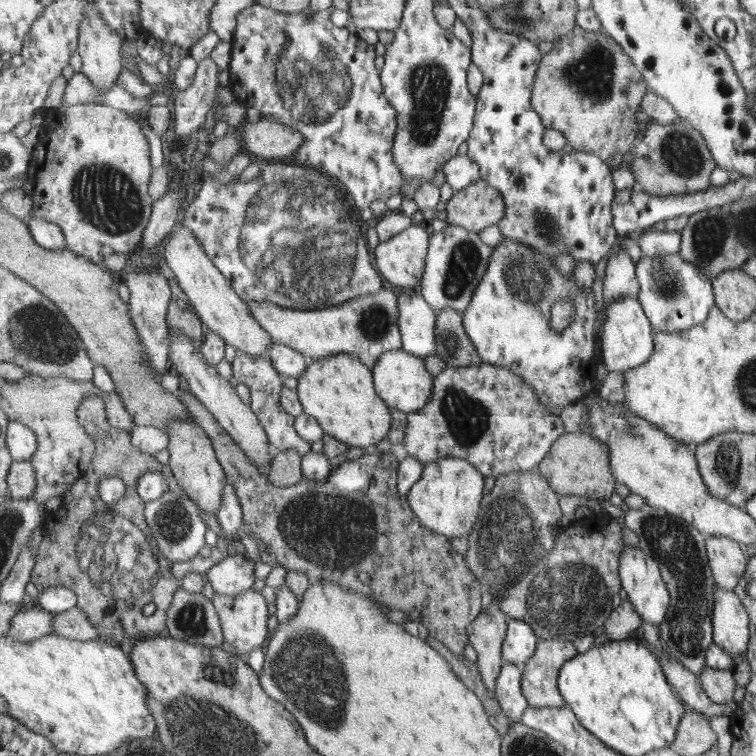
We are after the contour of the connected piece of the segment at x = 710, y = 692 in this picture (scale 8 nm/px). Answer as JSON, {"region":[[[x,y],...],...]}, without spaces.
{"region":[[[706,667],[697,677],[700,681],[700,686],[704,689],[704,693],[714,703],[731,704],[733,702],[732,694],[736,690],[736,685],[731,675],[732,673],[729,670]]]}

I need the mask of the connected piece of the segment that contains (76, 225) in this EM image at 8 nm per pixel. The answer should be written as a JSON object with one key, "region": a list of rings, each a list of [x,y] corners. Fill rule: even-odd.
{"region":[[[99,103],[69,108],[62,105],[55,112],[53,120],[47,120],[40,137],[42,140],[39,140],[26,174],[27,186],[23,188],[34,202],[25,222],[41,217],[58,224],[65,233],[67,248],[100,265],[109,254],[127,254],[131,248],[137,247],[144,238],[154,205],[149,196],[149,180],[153,174],[151,148],[137,118]]]}

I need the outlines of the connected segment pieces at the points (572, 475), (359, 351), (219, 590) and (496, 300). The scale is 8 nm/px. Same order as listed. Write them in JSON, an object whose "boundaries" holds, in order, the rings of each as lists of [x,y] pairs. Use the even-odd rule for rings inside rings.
{"boundaries":[[[[566,432],[560,437],[539,464],[539,472],[545,474],[557,494],[584,496],[587,499],[608,498],[615,492],[617,484],[612,471],[609,446],[585,432]]],[[[386,285],[377,294],[366,294],[341,306],[325,310],[296,310],[273,302],[248,302],[251,315],[269,333],[274,343],[301,351],[310,360],[325,360],[334,354],[349,353],[361,357],[373,369],[381,356],[404,348],[400,326],[400,296],[397,289]]],[[[229,555],[206,574],[215,594],[236,596],[255,584],[255,561],[243,555]]],[[[504,236],[502,243],[494,248],[487,274],[477,287],[465,312],[464,328],[482,356],[482,363],[500,365],[513,370],[536,390],[541,402],[550,407],[563,407],[582,400],[592,390],[596,390],[599,384],[597,381],[599,360],[595,357],[597,308],[594,306],[593,292],[581,288],[577,296],[574,273],[566,279],[553,267],[553,259],[554,257],[539,253],[533,246],[524,243],[516,246],[516,240]],[[564,298],[573,302],[575,315],[571,325],[563,333],[557,333],[552,330],[552,308]]]]}

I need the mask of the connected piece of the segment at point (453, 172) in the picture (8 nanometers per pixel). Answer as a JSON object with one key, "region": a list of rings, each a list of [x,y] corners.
{"region":[[[468,154],[457,155],[442,166],[445,181],[453,188],[454,192],[468,189],[481,176],[480,166]]]}

